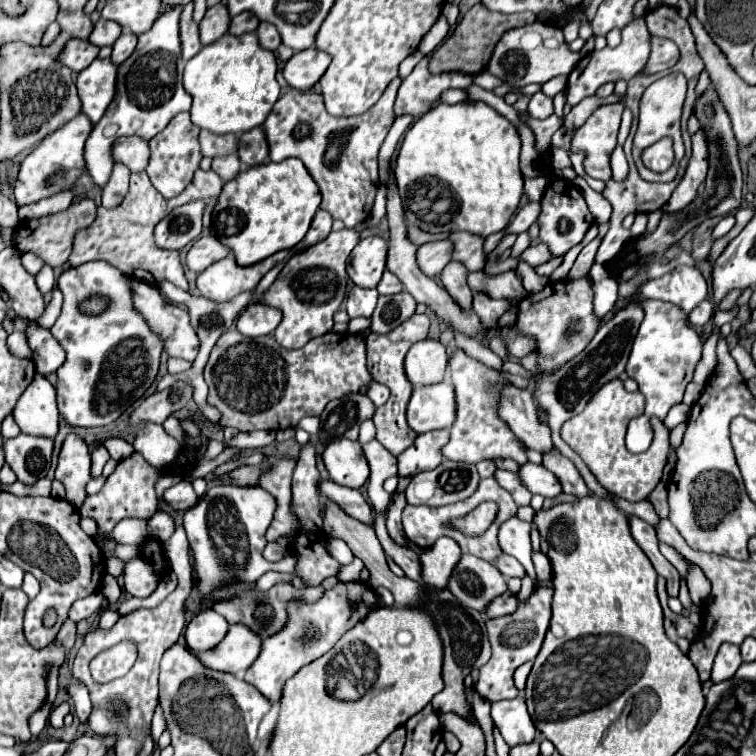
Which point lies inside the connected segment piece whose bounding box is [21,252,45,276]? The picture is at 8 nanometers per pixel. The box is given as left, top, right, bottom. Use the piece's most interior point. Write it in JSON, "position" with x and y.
{"position":[33,263]}

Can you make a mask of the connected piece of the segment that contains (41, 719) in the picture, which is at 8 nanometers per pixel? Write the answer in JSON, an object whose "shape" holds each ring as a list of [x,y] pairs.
{"shape":[[[45,702],[37,712],[33,712],[33,714],[29,716],[29,730],[31,730],[33,736],[37,736],[37,734],[47,726],[47,720],[49,720],[51,710],[53,710],[53,704]]]}

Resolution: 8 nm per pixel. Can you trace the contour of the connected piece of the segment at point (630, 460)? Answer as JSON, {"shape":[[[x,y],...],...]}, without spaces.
{"shape":[[[615,378],[615,380],[607,382],[605,386],[601,386],[593,394],[593,398],[585,406],[585,410],[579,416],[573,416],[569,422],[565,422],[561,428],[563,440],[583,458],[583,462],[587,464],[591,474],[597,478],[597,482],[605,490],[617,494],[619,498],[631,500],[631,502],[645,500],[653,492],[653,488],[661,480],[663,466],[667,464],[667,454],[669,454],[669,430],[655,416],[651,418],[655,438],[653,438],[649,452],[631,454],[625,448],[627,424],[631,418],[641,416],[643,410],[645,410],[643,394],[627,392],[623,388],[623,382],[619,378]]]}

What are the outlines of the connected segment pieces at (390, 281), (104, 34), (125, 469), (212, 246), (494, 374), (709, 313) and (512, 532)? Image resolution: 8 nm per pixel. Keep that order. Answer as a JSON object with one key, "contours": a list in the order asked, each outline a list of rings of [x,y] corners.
{"contours":[[[[385,270],[385,274],[383,274],[383,278],[381,278],[377,290],[379,290],[379,294],[387,296],[387,294],[397,294],[397,292],[401,292],[403,286],[401,286],[401,280],[399,280],[393,272]]],[[[99,18],[97,24],[93,26],[89,42],[103,48],[103,46],[113,46],[119,36],[121,36],[121,26],[119,24],[113,24],[113,22],[105,20],[105,18]]],[[[133,454],[125,460],[119,462],[117,470],[107,478],[103,490],[99,494],[93,494],[93,496],[87,496],[83,506],[79,508],[81,514],[87,518],[95,518],[99,528],[101,528],[101,534],[109,532],[114,526],[123,518],[143,518],[143,520],[149,520],[155,512],[157,512],[157,496],[155,496],[155,482],[157,478],[161,476],[161,470],[153,468],[151,464],[147,464],[143,460],[141,454]]],[[[203,236],[191,246],[187,254],[187,266],[199,274],[211,264],[225,258],[227,254],[229,254],[229,248],[225,248],[215,236]]],[[[461,350],[453,354],[449,366],[457,396],[457,420],[451,428],[449,444],[443,448],[443,456],[447,460],[469,462],[469,464],[477,464],[481,460],[493,460],[493,458],[513,458],[519,464],[527,462],[519,438],[513,436],[513,432],[509,432],[509,426],[503,420],[497,420],[497,408],[493,408],[493,396],[485,392],[485,384],[497,384],[497,382],[508,384],[509,381],[501,378],[497,370],[487,368],[483,362],[469,358]]],[[[707,298],[703,300],[691,314],[689,314],[689,322],[695,326],[695,328],[701,328],[709,322],[709,318],[713,318],[713,302]]],[[[513,516],[511,520],[501,524],[499,544],[505,554],[515,556],[527,568],[527,572],[533,576],[535,568],[533,568],[533,560],[531,560],[531,528],[533,528],[531,522],[523,522],[517,516]]]]}

